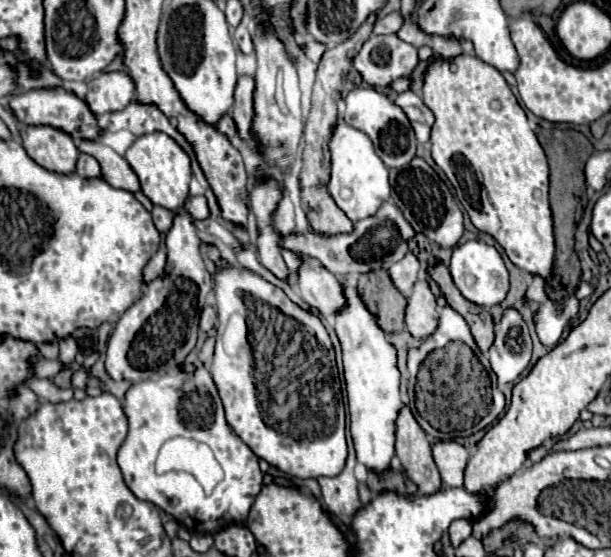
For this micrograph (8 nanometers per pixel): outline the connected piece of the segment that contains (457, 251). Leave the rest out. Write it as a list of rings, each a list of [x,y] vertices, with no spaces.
[[[466,241],[464,245],[454,247],[448,269],[460,293],[480,307],[492,307],[500,303],[508,293],[508,269],[492,245],[486,245],[482,241]]]

